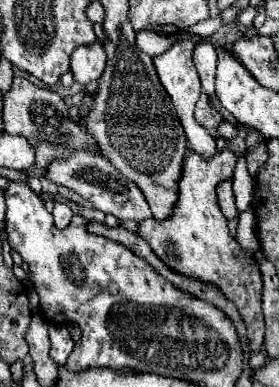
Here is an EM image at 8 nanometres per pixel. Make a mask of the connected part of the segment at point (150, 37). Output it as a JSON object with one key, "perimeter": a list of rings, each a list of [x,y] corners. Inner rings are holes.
{"perimeter":[[[138,31],[136,33],[136,47],[140,51],[144,51],[146,55],[156,57],[156,55],[164,53],[170,45],[180,43],[180,41],[186,41],[186,39],[196,41],[196,43],[202,43],[204,41],[204,37],[198,37],[198,35],[194,35],[194,37],[190,37],[190,35],[168,35],[166,37],[166,35],[158,35],[154,31]]]}

